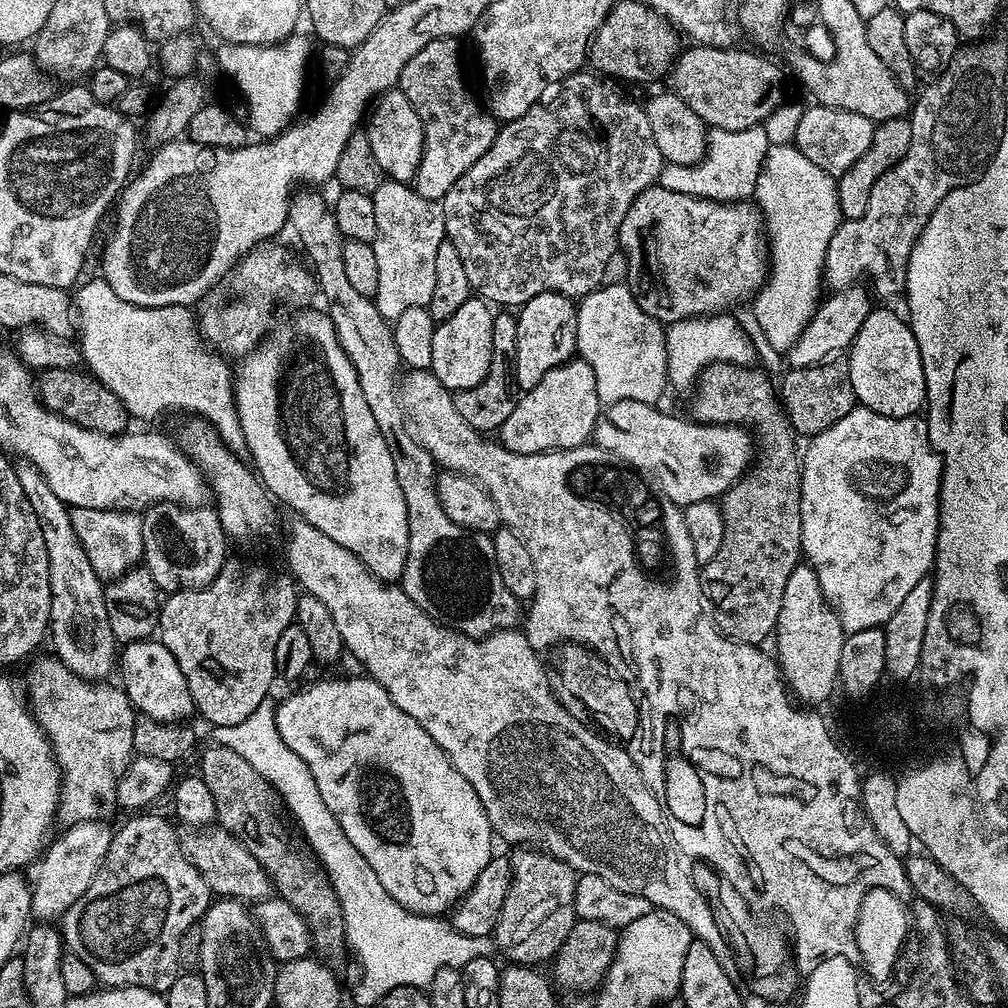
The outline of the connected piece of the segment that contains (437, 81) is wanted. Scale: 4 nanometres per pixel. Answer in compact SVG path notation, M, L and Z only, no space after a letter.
M449 38L422 46L402 66L398 85L400 92L410 98L410 106L414 106L424 131L424 156L416 171L415 190L422 198L438 201L443 201L450 186L490 150L498 131L496 117L487 111L479 112L468 94L460 73L460 48L456 44L459 43Z

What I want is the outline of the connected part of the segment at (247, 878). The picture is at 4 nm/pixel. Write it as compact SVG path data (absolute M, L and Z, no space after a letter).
M205 826L185 833L185 836L182 836L182 851L202 874L202 878L208 884L209 893L241 902L259 902L273 895L272 877L261 866L255 851L249 845L247 848L243 844L245 841L241 837L233 836L219 826Z

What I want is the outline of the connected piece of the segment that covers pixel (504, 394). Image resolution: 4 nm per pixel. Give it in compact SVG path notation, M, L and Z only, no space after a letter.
M500 310L494 315L494 342L490 370L486 378L482 378L478 386L462 390L452 397L454 410L462 414L462 422L466 422L475 432L481 434L492 434L501 428L506 418L510 418L510 410L514 410L518 399L512 374L512 360L516 356L516 316L508 312L511 311Z

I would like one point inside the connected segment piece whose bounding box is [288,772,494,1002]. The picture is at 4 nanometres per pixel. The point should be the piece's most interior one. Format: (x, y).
(397, 947)

